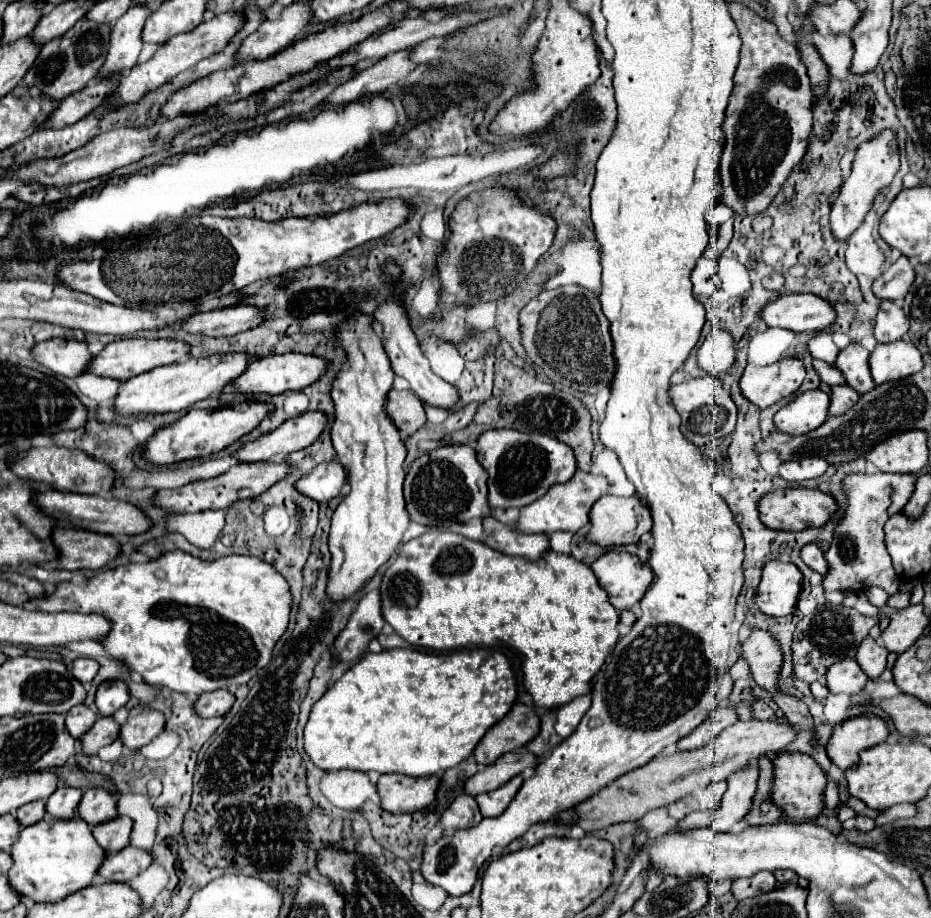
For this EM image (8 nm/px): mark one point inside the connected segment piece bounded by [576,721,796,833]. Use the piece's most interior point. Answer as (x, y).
(668, 778)

